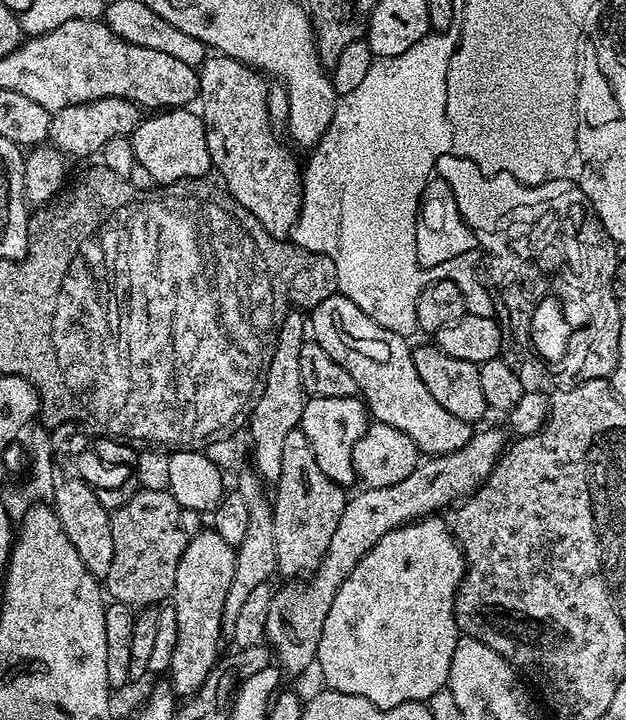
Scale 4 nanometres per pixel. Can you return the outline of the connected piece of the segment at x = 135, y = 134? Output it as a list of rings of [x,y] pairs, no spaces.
[[[187,107],[169,108],[167,110],[157,111],[149,118],[141,119],[140,125],[133,130],[131,134],[134,154],[136,155],[137,164],[146,166],[146,171],[156,179],[157,185],[172,186],[175,180],[196,180],[199,176],[204,176],[207,172],[213,171],[210,150],[206,146],[206,130],[204,129],[203,115],[196,116]]]

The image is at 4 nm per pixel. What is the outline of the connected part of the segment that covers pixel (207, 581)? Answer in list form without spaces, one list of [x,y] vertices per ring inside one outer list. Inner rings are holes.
[[[205,530],[195,536],[189,535],[188,545],[180,559],[178,578],[170,597],[170,607],[178,618],[178,642],[174,642],[174,658],[170,669],[170,687],[177,697],[187,698],[206,682],[216,667],[221,655],[220,636],[223,628],[223,607],[226,590],[234,579],[236,550],[225,542],[218,533]]]

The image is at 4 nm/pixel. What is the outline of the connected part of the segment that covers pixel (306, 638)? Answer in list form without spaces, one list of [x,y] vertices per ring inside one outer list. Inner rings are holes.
[[[501,428],[473,431],[466,446],[445,456],[425,459],[417,464],[409,476],[402,478],[402,482],[394,482],[394,486],[365,487],[360,490],[364,492],[345,503],[342,518],[338,518],[338,526],[334,529],[334,538],[330,538],[330,546],[316,571],[303,582],[288,582],[285,588],[277,587],[272,594],[266,622],[266,640],[272,643],[276,651],[277,662],[290,675],[296,676],[308,667],[313,667],[318,642],[322,638],[322,626],[326,622],[326,614],[330,614],[330,602],[334,602],[334,594],[338,594],[342,582],[350,578],[354,566],[362,562],[365,554],[386,533],[413,520],[443,513],[447,504],[455,505],[463,501],[483,484],[510,443],[509,437],[504,437],[505,429]]]

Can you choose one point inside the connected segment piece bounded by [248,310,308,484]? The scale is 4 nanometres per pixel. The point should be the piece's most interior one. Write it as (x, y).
(277, 410)

